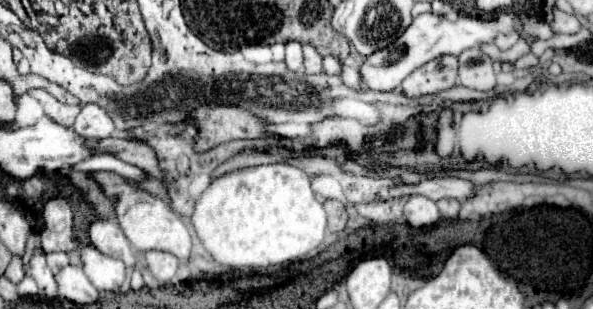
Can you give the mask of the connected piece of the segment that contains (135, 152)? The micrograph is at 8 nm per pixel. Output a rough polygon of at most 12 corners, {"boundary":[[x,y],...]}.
{"boundary":[[129,138],[85,140],[93,154],[113,154],[157,180],[163,172],[145,142]]}

